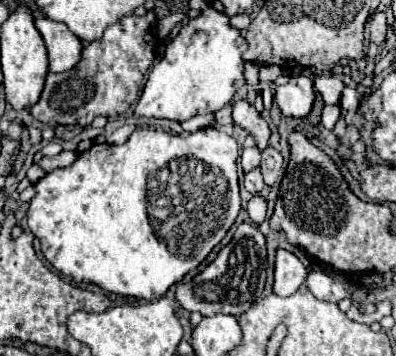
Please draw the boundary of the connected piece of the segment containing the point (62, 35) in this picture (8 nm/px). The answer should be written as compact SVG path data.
M50 18L36 20L36 28L42 34L48 50L50 72L72 70L80 60L80 52L82 52L80 38L72 34L66 24L54 22Z

